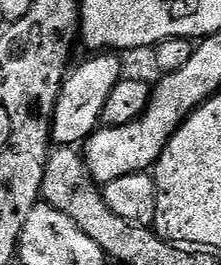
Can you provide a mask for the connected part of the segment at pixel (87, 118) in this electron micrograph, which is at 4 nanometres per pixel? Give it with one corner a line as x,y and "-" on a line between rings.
96,53
85,61
81,67
73,66
67,72
64,83
60,87
60,96
52,113
52,132
50,139
56,145
76,145
88,138
101,126
100,114
102,105
106,105
106,97
120,82
122,72
115,54

